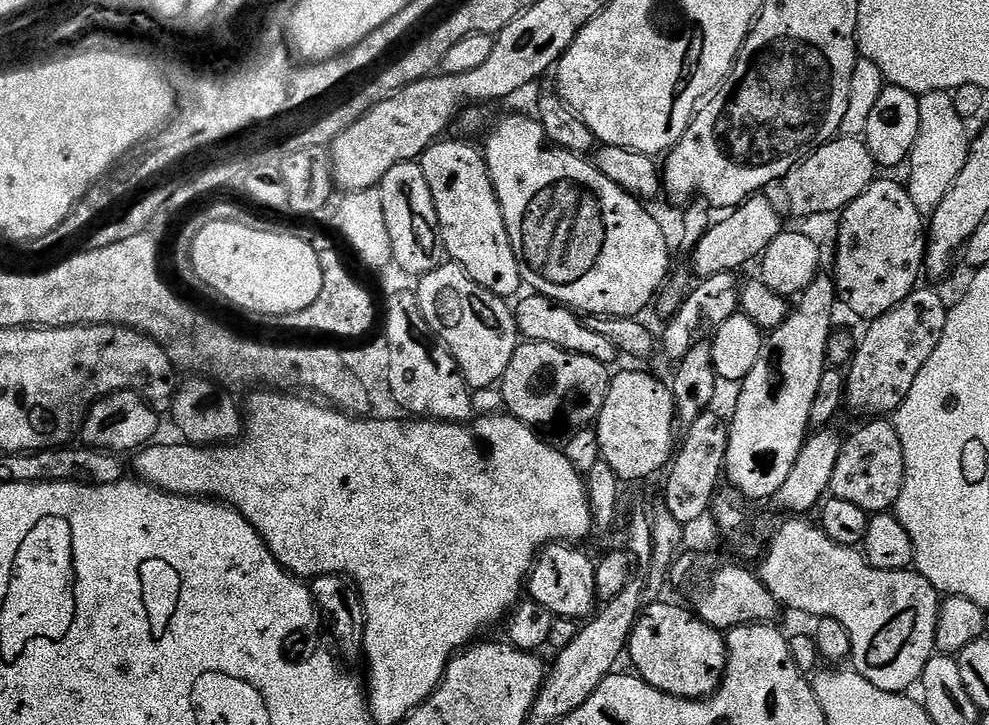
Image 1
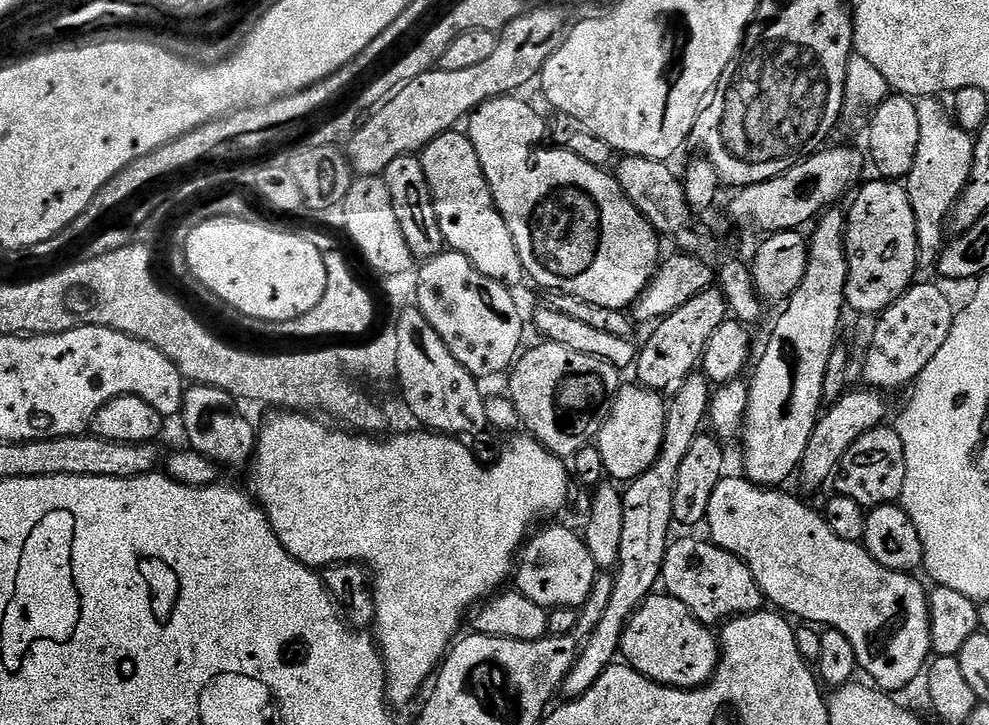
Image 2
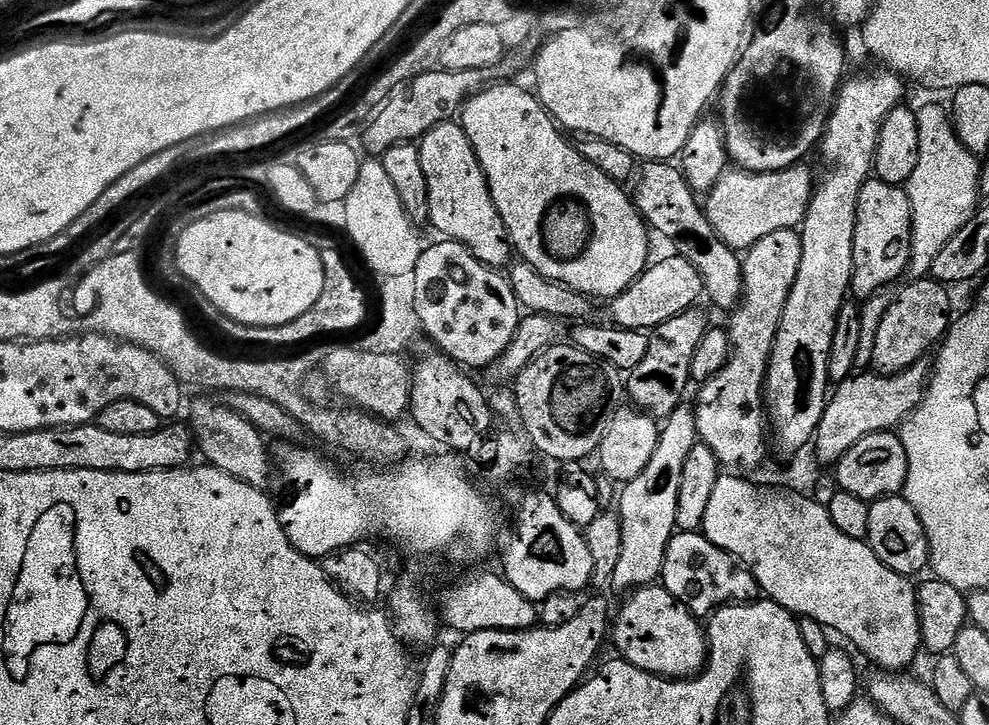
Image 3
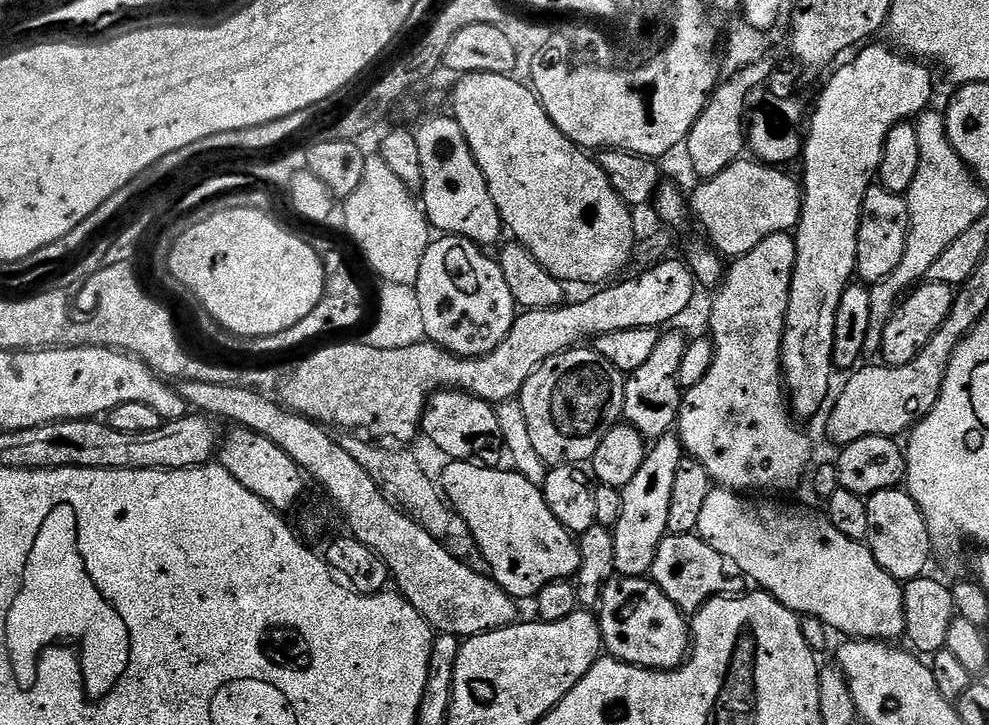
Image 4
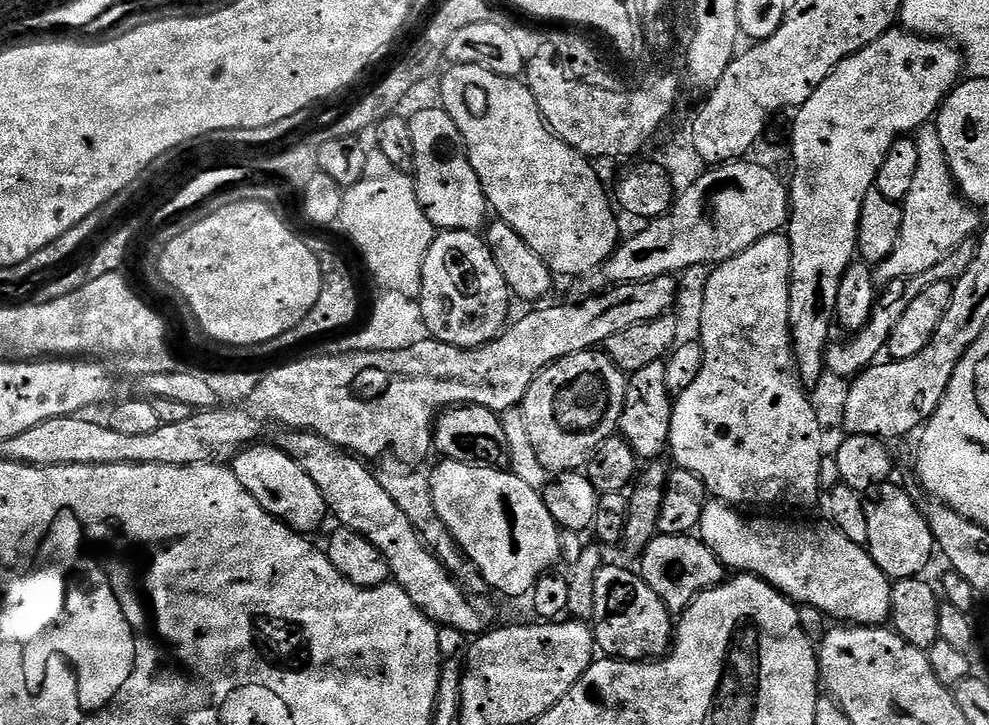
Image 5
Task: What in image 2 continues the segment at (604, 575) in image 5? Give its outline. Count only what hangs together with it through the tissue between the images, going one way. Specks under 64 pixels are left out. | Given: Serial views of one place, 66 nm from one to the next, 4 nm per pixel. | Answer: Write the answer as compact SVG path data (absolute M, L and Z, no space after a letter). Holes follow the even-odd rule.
M667 594L649 596L628 619L620 652L629 668L667 688L703 688L720 665L717 633L693 618L682 602Z

